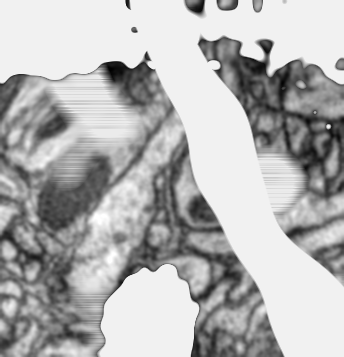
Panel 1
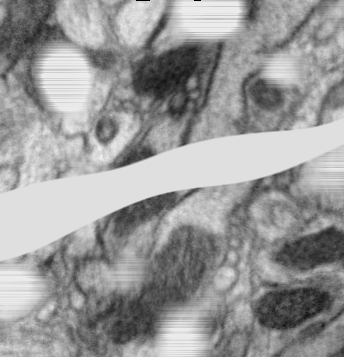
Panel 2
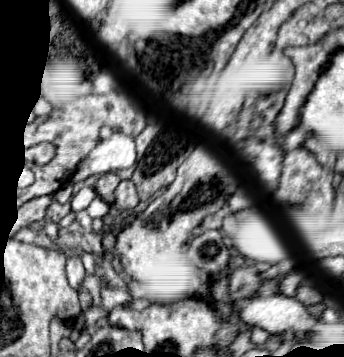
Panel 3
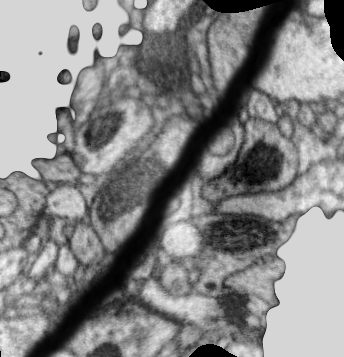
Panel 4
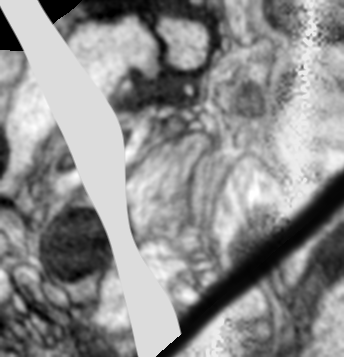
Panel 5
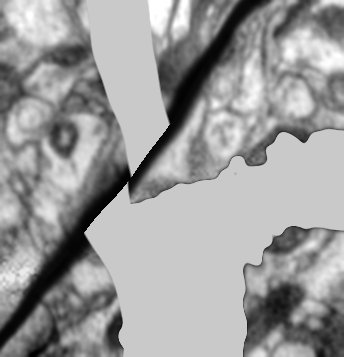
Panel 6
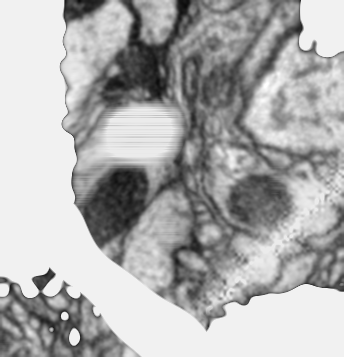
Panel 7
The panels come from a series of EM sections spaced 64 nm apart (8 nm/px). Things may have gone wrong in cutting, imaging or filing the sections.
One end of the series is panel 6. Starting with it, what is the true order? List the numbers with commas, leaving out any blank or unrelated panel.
6, 2, 4, 3, 1, 7, 5

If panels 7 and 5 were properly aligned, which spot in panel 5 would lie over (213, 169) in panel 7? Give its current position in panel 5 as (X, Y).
(231, 201)

